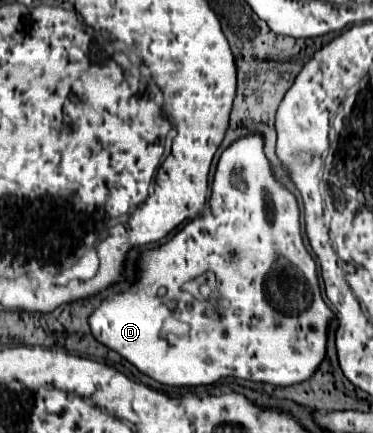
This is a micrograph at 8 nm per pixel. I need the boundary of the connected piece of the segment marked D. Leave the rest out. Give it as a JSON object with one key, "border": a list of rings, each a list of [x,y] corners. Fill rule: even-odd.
{"border":[[[249,134],[221,154],[211,184],[209,214],[187,222],[167,244],[143,252],[133,288],[103,300],[91,314],[89,324],[93,336],[101,344],[115,350],[161,384],[199,386],[233,376],[289,386],[311,378],[325,358],[327,324],[331,316],[333,312],[321,298],[315,260],[307,254],[301,240],[297,200],[289,190],[275,182],[259,134]],[[195,280],[201,280],[201,286],[187,286]],[[141,284],[153,292],[141,288]],[[187,298],[191,300],[189,308],[185,308]],[[177,316],[185,316],[185,324],[189,324],[187,334],[165,334],[163,322]]]}

